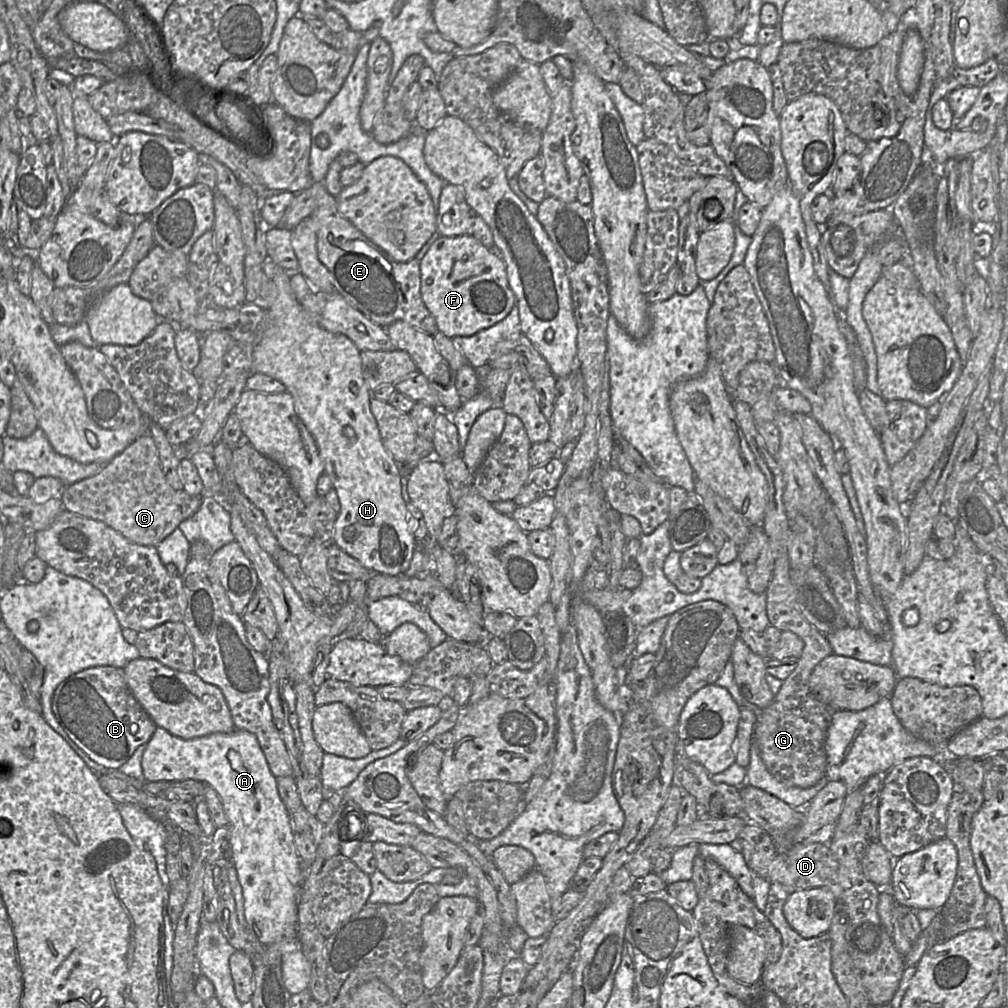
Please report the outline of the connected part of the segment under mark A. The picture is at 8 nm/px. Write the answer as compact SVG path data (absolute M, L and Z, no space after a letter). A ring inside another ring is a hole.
M157 727L146 745L141 766L145 782L193 779L216 790L228 818L230 861L236 869L242 887L245 919L264 946L280 941L282 938L296 940L296 949L285 952L282 956L282 978L291 995L307 989L311 968L302 952L298 938L299 892L305 879L306 867L297 854L294 843L295 830L290 815L278 794L277 780L269 769L257 737L248 731L235 729L231 733L213 733L184 740Z

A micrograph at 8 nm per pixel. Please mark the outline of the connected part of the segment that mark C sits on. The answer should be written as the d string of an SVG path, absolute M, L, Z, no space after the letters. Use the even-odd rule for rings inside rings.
M146 433L97 474L66 486L61 500L66 510L102 521L133 543L157 547L182 521L198 511L202 496L175 490L167 483L154 439Z

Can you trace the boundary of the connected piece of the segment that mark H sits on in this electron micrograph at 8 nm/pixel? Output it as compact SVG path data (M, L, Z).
M268 260L264 273L277 288L277 297L268 308L268 328L253 348L249 371L240 371L223 377L218 384L214 398L200 410L202 427L198 434L182 445L175 447L179 458L189 458L194 453L210 449L220 439L224 422L231 414L246 388L247 379L254 373L263 373L284 384L294 399L295 411L315 440L333 488L340 501L332 542L347 554L357 559L364 567L390 576L403 575L410 567L417 548L413 535L411 518L402 498L401 475L396 461L385 449L379 429L370 409L371 391L366 386L361 366L360 351L345 335L334 334L322 328L316 319L297 301L291 286L290 273Z

